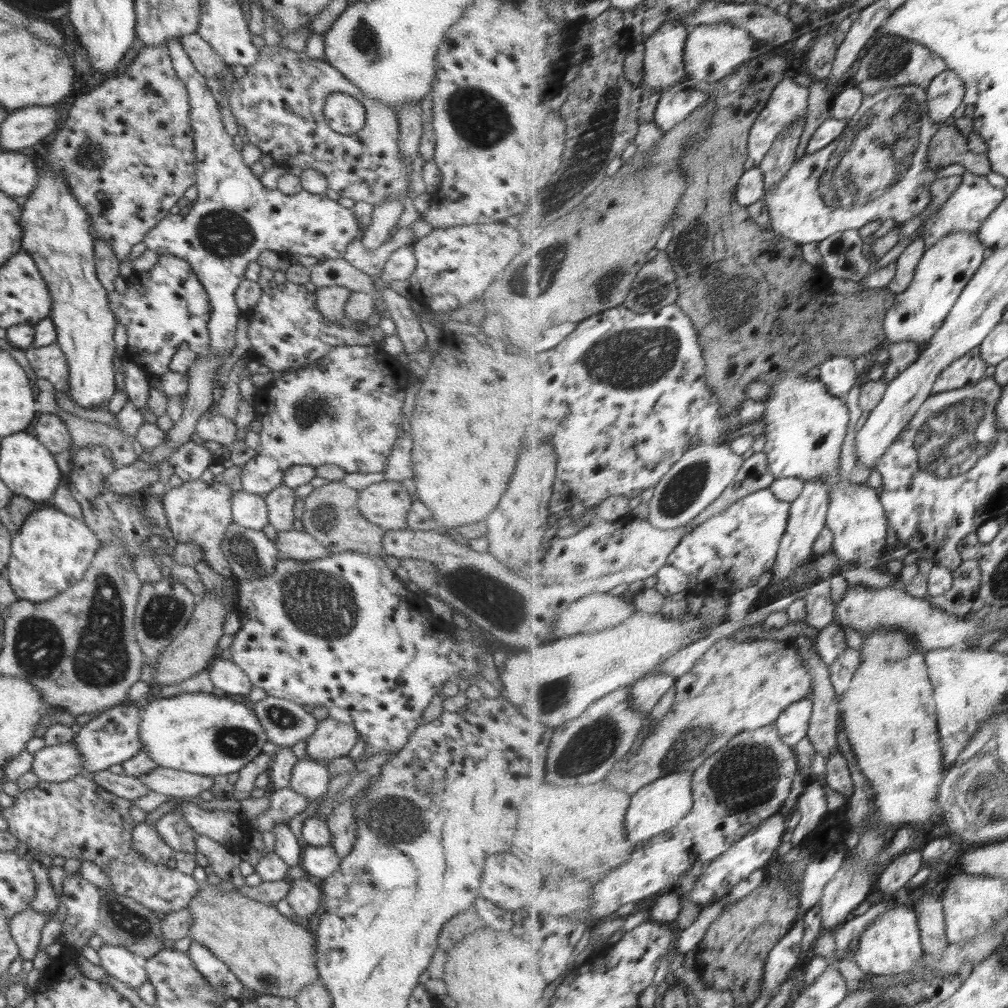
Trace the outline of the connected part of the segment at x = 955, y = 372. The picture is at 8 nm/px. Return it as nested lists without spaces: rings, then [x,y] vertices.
[[[981,347],[970,350],[966,356],[962,356],[960,360],[956,360],[954,364],[950,364],[940,378],[934,384],[932,395],[948,392],[948,390],[956,390],[958,388],[966,388],[966,386],[974,386],[978,382],[982,382],[986,377],[988,364],[981,357]]]

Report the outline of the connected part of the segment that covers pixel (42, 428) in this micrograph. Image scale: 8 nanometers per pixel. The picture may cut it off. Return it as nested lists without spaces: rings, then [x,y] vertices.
[[[40,413],[37,417],[38,422],[32,433],[53,455],[71,448],[73,440],[59,416]]]

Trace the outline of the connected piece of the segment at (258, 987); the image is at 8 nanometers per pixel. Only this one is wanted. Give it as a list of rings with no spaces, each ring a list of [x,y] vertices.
[[[200,883],[201,889],[194,894],[187,909],[193,921],[189,928],[190,940],[203,944],[214,956],[230,967],[245,988],[250,988],[258,995],[296,998],[307,984],[319,979],[316,964],[316,941],[307,923],[295,918],[284,917],[272,904],[264,904],[248,898],[236,888],[223,892],[216,885]]]

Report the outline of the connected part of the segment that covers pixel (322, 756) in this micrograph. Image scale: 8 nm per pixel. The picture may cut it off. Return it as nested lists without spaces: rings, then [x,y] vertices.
[[[326,718],[318,722],[314,735],[306,740],[307,758],[326,764],[333,758],[347,756],[358,738],[354,726]]]

